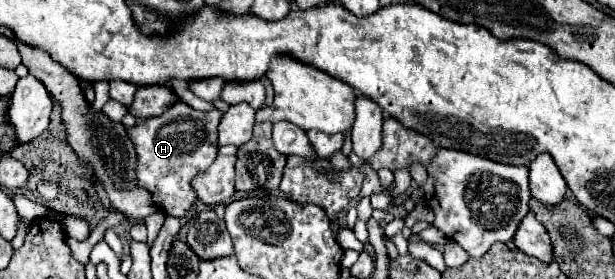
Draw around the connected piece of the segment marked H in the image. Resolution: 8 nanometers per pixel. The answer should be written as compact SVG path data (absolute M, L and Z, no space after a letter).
M179 102L173 104L167 112L163 112L163 116L147 118L137 126L129 128L129 136L139 156L139 184L143 184L143 188L153 194L155 204L163 208L165 214L183 218L197 202L197 194L191 186L191 180L215 162L219 150L217 126L221 116L223 114L219 110L197 112L185 102Z

